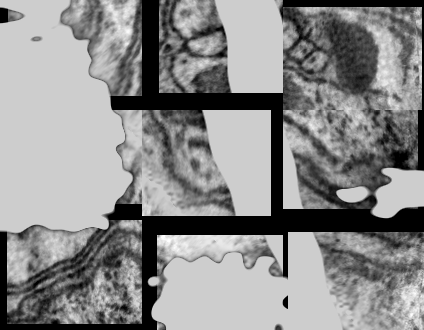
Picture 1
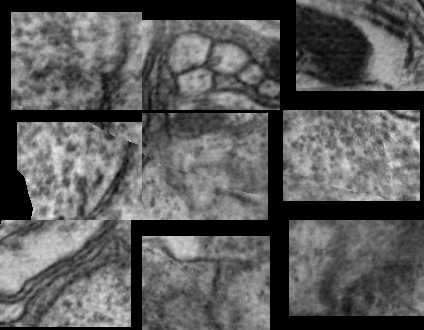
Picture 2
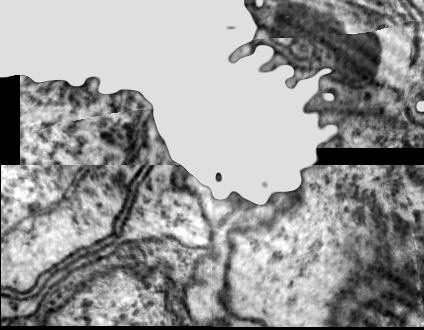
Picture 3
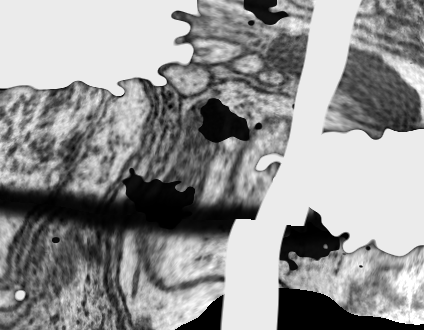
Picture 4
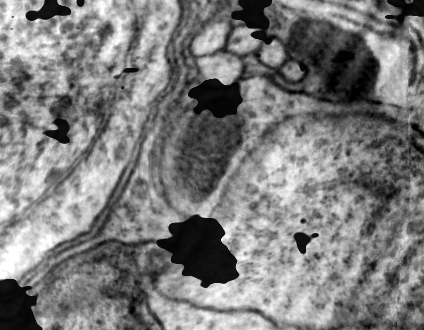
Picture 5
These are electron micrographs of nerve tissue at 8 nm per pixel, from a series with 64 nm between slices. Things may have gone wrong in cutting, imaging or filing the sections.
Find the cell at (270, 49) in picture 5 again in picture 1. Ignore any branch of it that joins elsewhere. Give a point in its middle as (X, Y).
(300, 51)

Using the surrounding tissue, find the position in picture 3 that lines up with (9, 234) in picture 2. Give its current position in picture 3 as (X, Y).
(20, 218)

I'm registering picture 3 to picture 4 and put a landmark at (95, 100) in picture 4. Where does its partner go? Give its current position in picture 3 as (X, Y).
(115, 99)

